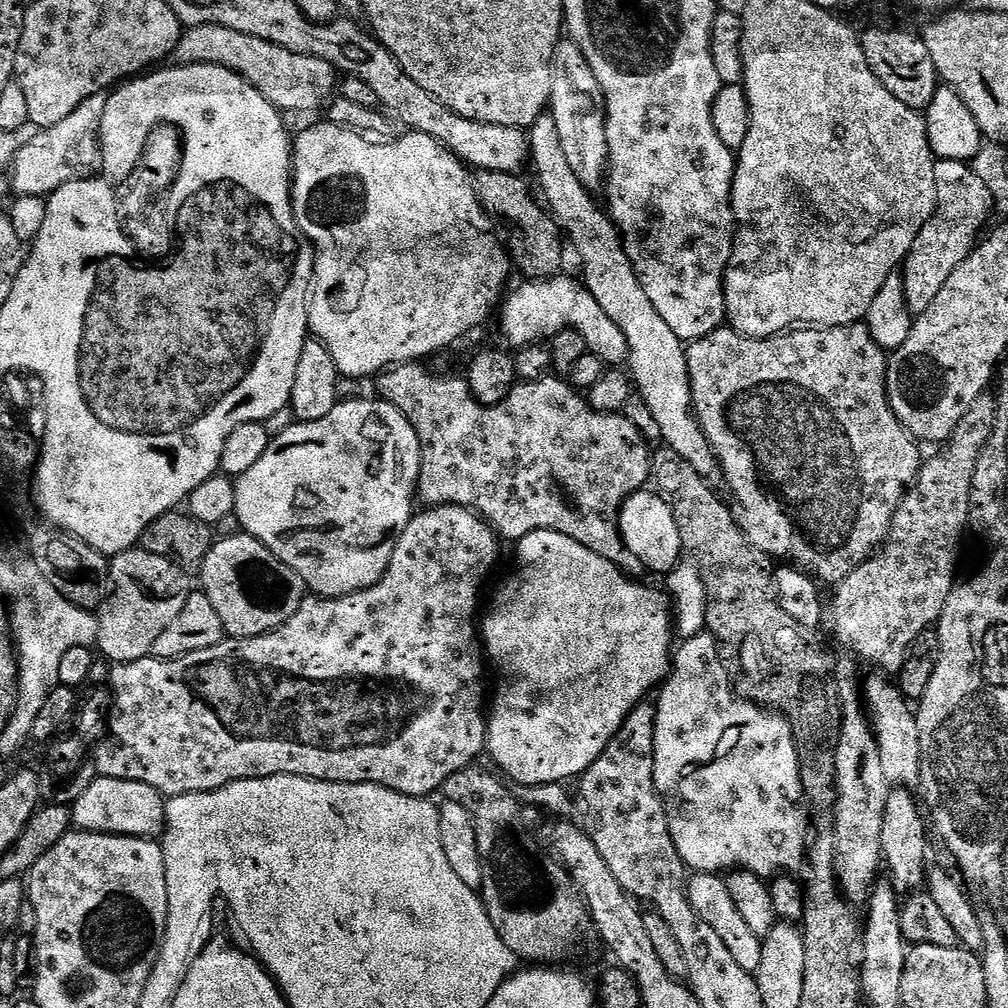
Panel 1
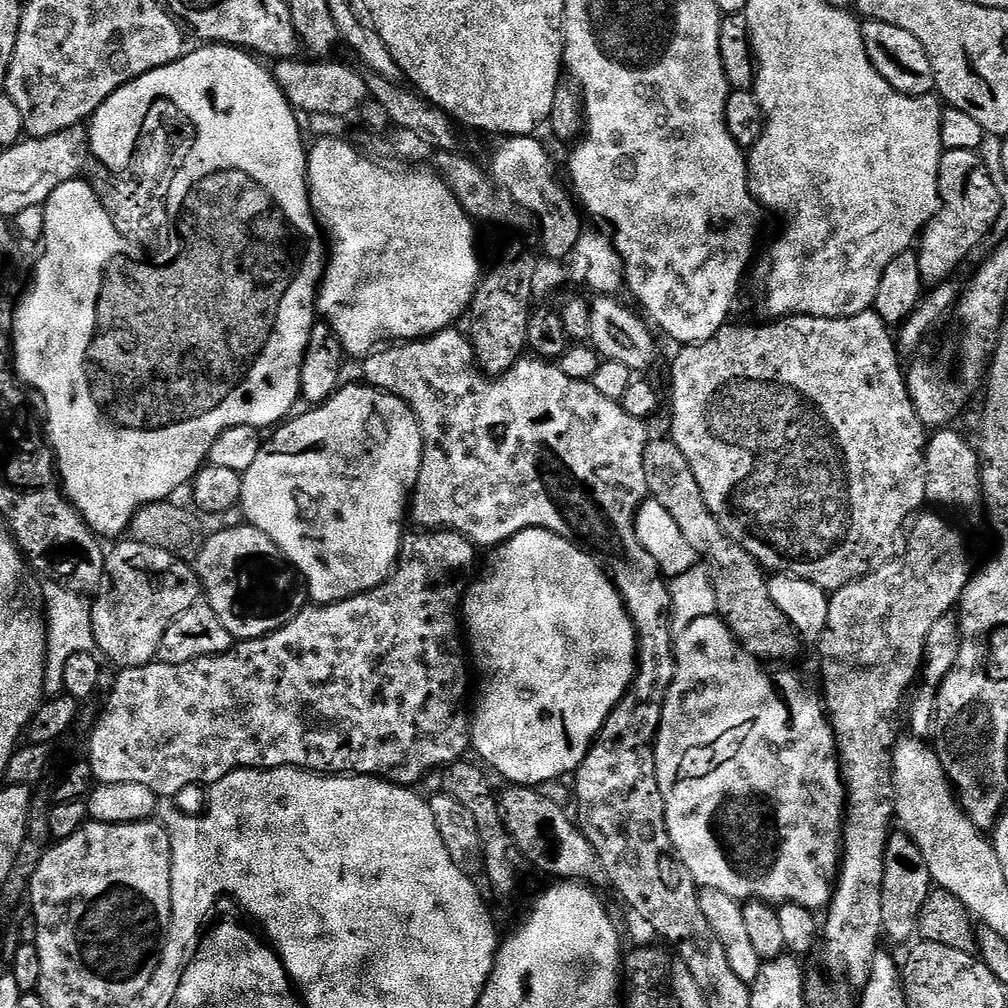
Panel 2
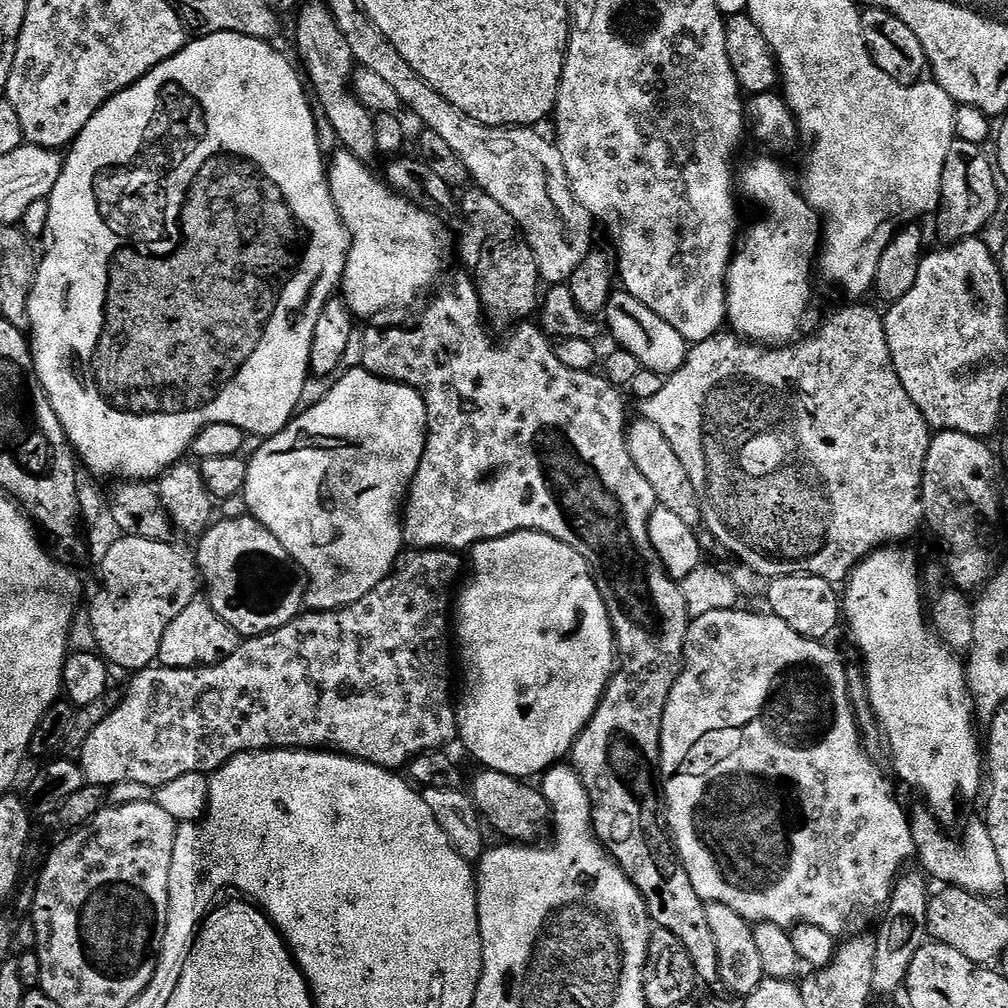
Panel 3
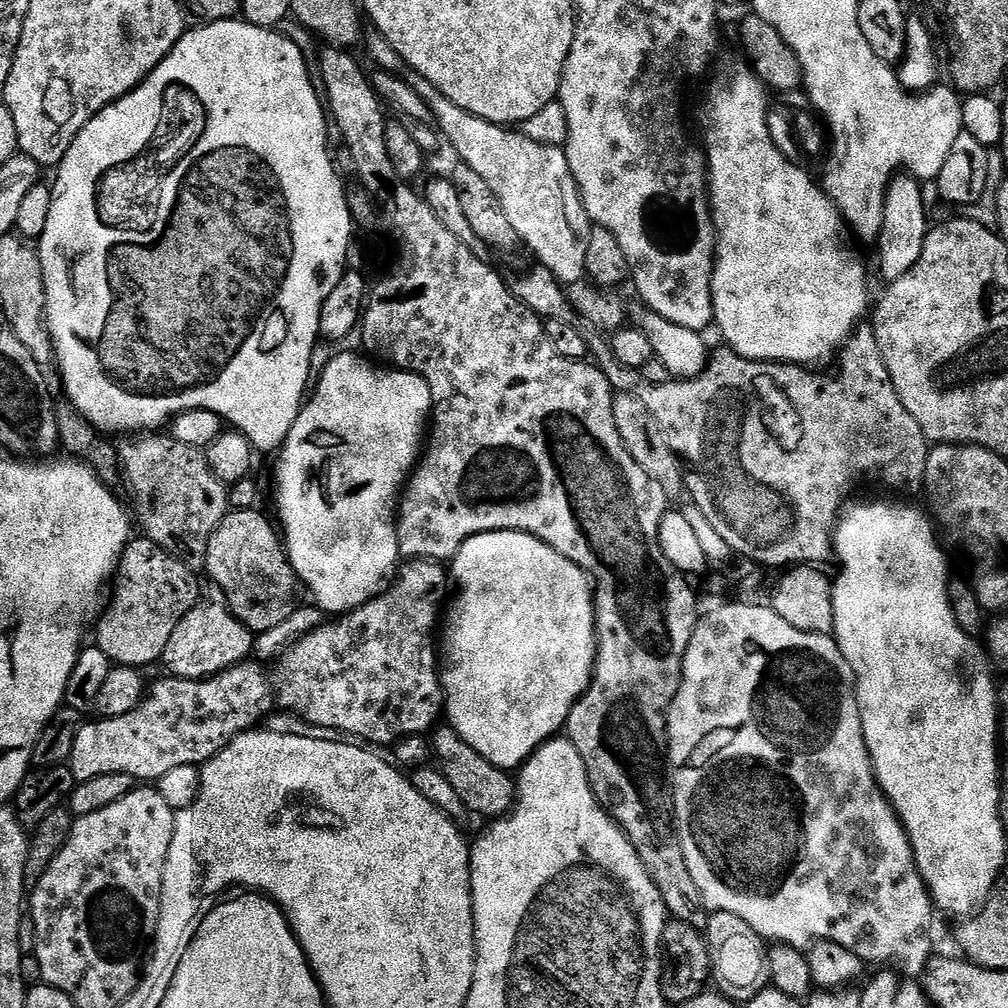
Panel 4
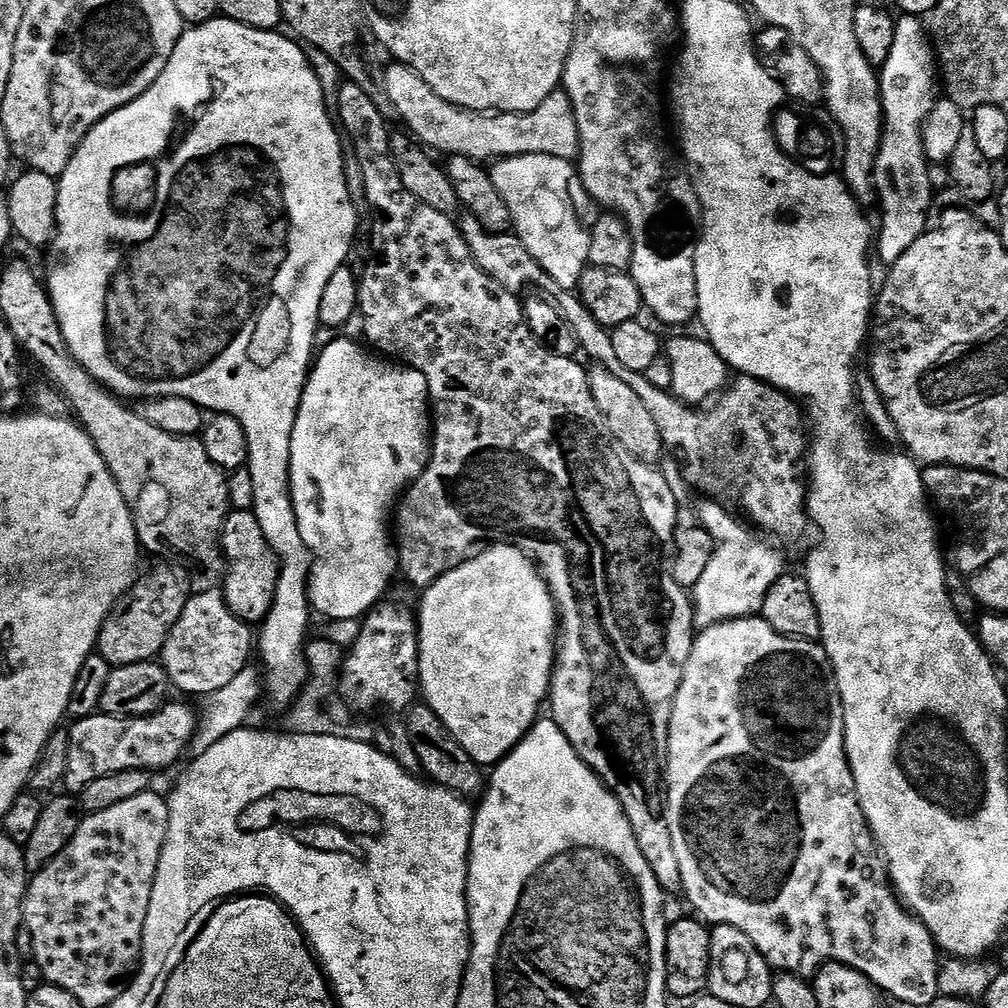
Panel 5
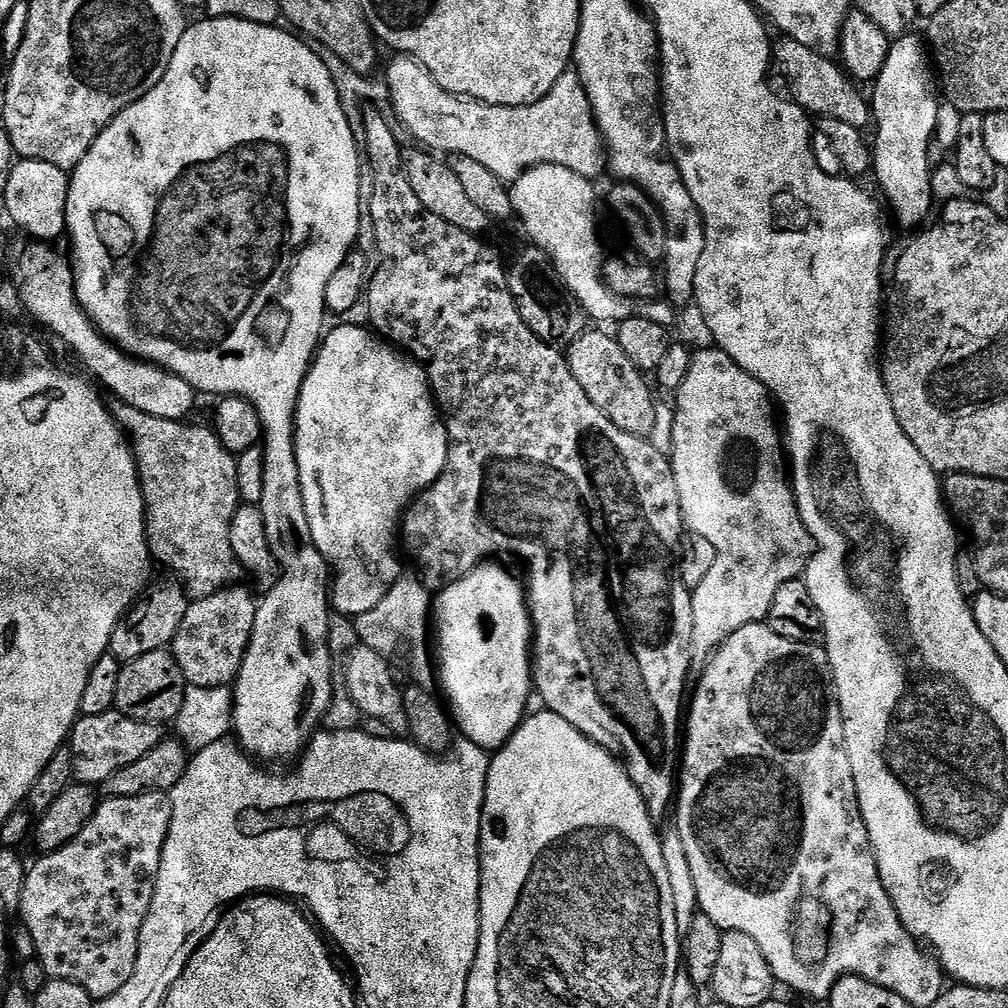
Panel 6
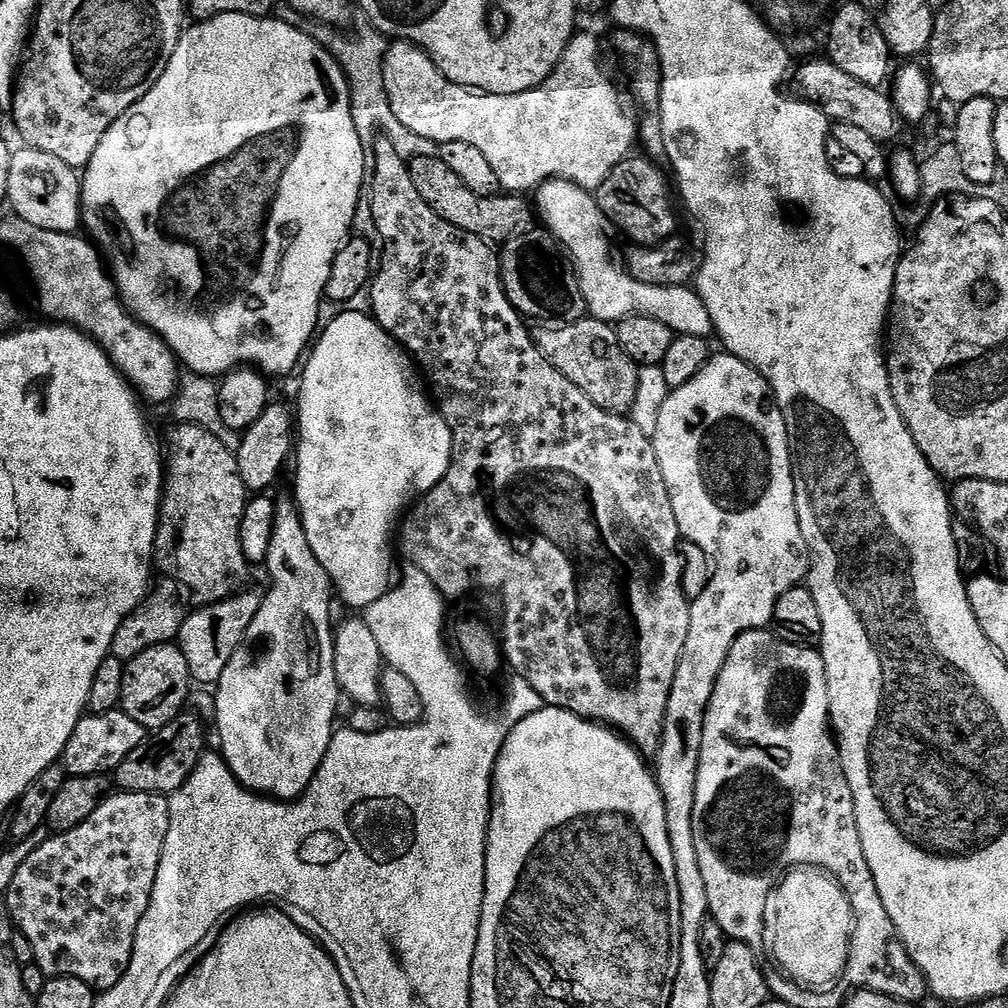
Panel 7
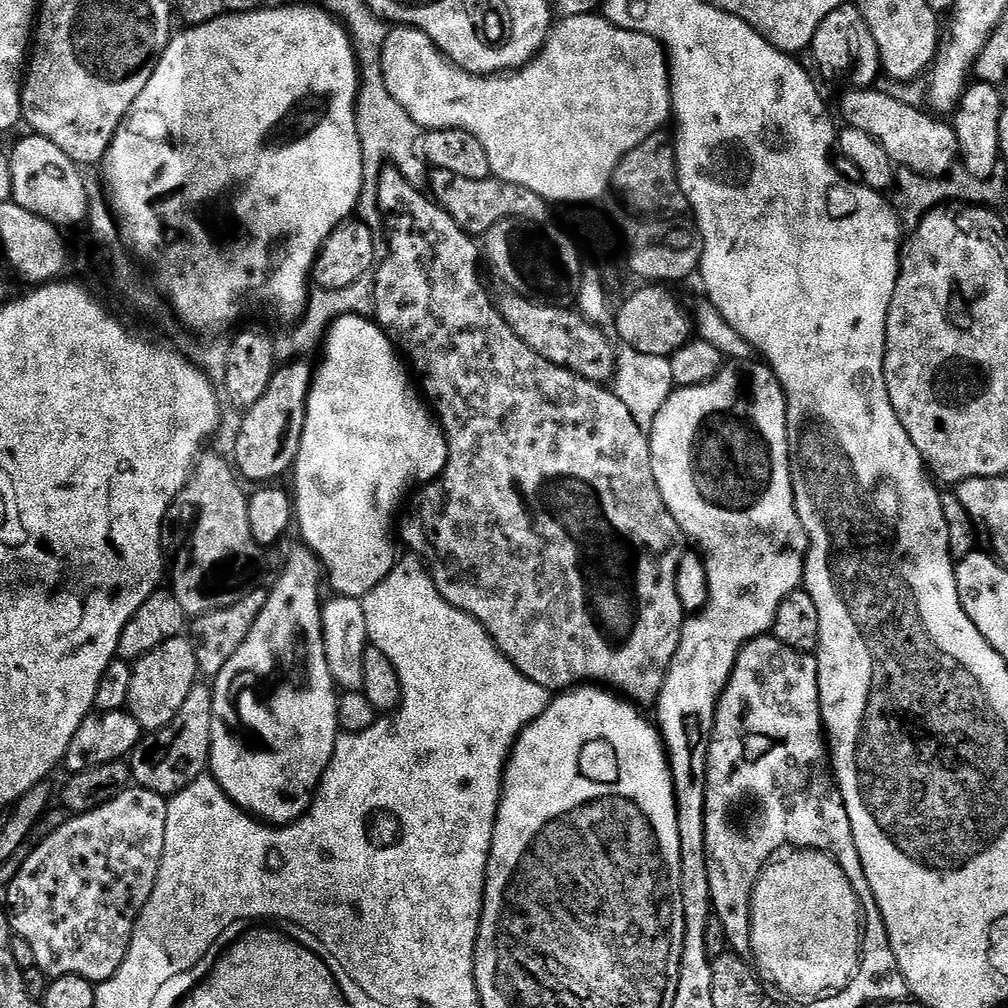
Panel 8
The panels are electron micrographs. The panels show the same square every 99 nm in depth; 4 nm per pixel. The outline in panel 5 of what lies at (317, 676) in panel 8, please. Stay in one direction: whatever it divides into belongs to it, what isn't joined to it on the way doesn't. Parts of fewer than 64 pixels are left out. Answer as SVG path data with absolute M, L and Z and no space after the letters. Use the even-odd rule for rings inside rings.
M265 450L262 454L249 454L246 467L250 478L254 478L258 526L262 526L262 534L266 534L266 542L270 542L270 550L274 550L280 564L276 601L262 621L264 629L258 632L258 656L264 659L262 672L267 678L267 699L288 706L305 691L304 683L310 680L304 648L310 640L308 623L314 617L310 603L312 551L302 542L302 530L298 530L298 514L292 501L290 451Z

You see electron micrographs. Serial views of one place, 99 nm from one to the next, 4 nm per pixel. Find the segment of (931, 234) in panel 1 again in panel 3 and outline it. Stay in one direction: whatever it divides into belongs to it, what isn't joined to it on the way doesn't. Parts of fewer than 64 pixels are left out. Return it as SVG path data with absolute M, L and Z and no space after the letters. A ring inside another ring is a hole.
M952 141L946 154L946 166L942 174L942 190L940 191L940 236L941 241L955 242L971 240L979 237L995 221L996 214L1001 211L998 190L995 189L994 173L986 162L981 145Z

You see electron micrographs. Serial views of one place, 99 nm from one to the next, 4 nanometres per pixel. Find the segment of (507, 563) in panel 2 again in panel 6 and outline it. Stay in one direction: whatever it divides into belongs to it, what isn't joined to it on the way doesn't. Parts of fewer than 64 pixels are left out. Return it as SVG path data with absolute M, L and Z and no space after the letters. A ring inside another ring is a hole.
M485 562L479 564L477 568L470 574L466 574L462 579L455 580L447 588L439 593L438 599L432 605L430 613L431 623L434 625L434 644L440 647L440 684L444 687L443 699L446 701L447 707L450 709L451 719L454 721L455 727L458 729L465 741L470 744L477 744L479 748L485 750L499 750L507 744L508 740L516 733L517 728L520 727L522 721L525 719L526 711L524 707L528 704L528 695L531 697L534 692L534 685L532 682L532 617L528 614L528 602L526 599L525 589L507 572L504 568L499 568L499 563Z

